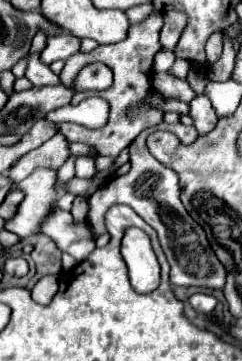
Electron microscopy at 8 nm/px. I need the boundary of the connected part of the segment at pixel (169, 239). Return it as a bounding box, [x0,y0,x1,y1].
[86,129,224,289]

